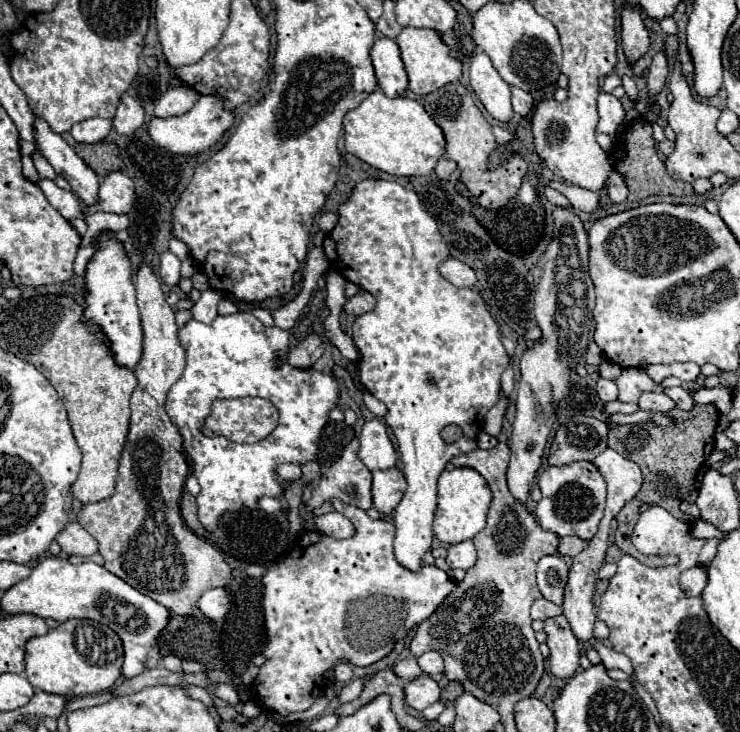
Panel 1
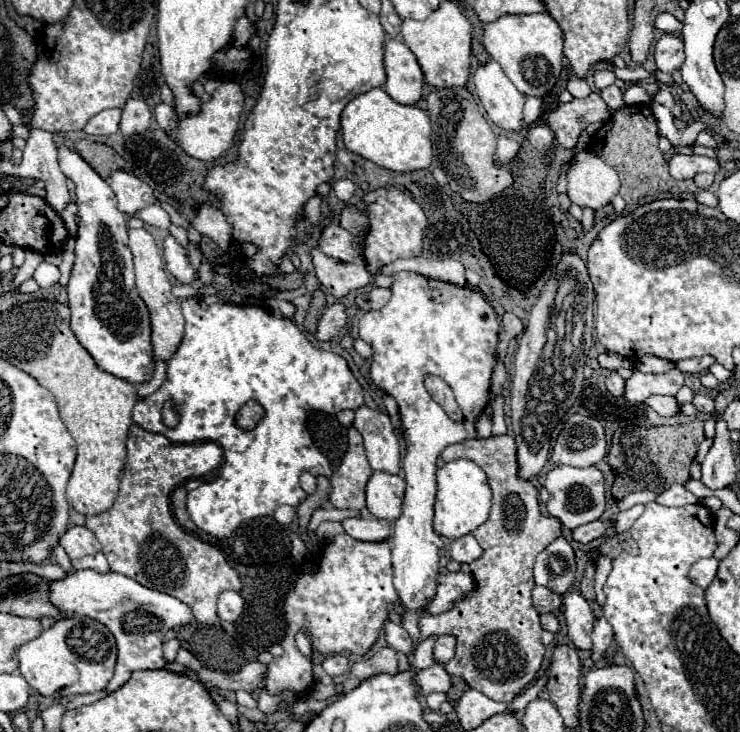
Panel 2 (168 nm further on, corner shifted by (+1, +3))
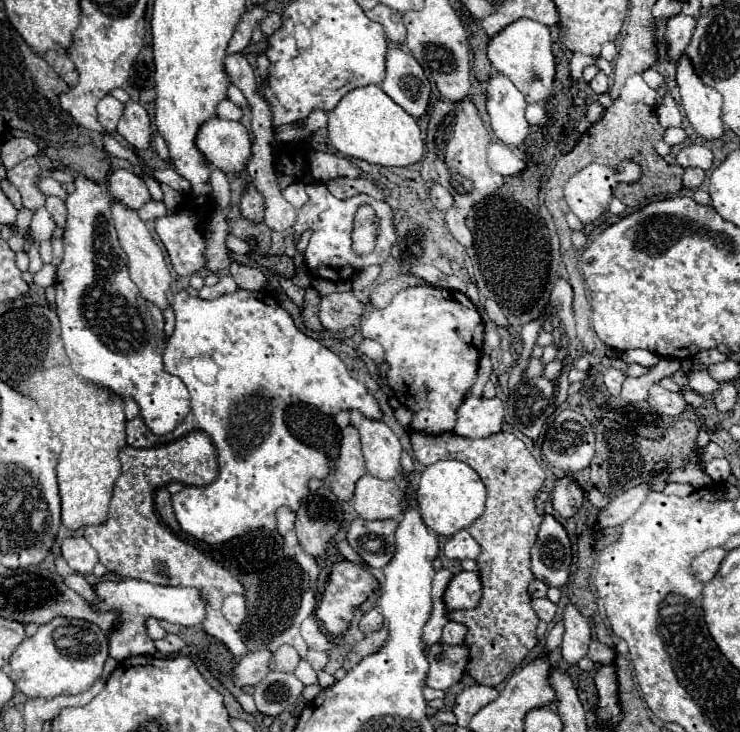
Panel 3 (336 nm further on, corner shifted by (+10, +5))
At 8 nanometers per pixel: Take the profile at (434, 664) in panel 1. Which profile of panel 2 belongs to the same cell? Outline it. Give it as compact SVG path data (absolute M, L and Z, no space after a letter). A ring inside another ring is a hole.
M439 636L435 640L435 662L445 666L453 654L455 654L455 638L453 636Z

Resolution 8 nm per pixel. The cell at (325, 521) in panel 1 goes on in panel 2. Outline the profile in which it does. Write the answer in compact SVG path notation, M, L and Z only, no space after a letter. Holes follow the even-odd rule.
M345 518L343 522L345 532L355 540L385 540L391 536L391 526L387 520L365 520L365 518Z

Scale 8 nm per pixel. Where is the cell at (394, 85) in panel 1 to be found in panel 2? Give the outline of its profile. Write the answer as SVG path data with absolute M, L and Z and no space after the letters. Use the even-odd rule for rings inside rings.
M399 40L385 42L385 72L387 82L383 90L399 104L415 104L423 92L423 74L413 52Z

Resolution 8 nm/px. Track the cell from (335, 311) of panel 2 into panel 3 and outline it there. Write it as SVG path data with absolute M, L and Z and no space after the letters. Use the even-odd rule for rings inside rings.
M334 292L322 298L320 322L326 330L340 332L352 326L366 310L366 303L360 302L352 292Z

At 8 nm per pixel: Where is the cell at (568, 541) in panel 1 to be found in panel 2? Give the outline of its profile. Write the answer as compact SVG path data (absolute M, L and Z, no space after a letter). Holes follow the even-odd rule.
M595 520L591 524L583 524L583 526L573 530L573 540L581 542L581 544L589 544L589 542L601 538L607 528L609 528L609 522L603 522L603 520Z

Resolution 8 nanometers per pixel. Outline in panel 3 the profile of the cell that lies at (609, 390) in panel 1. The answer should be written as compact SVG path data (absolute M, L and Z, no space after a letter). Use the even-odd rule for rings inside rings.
M608 368L604 372L604 384L610 390L610 394L614 394L614 396L620 394L620 388L622 388L624 380L626 380L626 374L620 372L620 370L616 370L616 368Z

